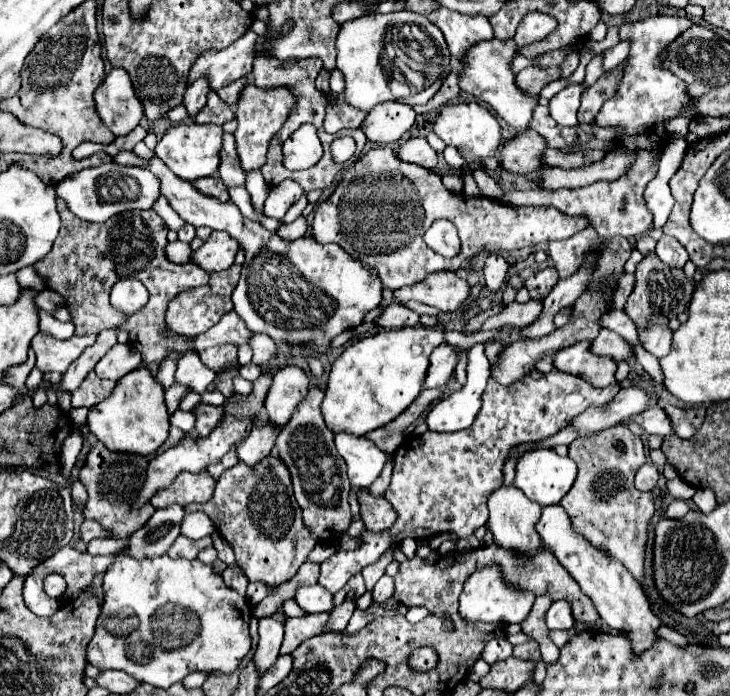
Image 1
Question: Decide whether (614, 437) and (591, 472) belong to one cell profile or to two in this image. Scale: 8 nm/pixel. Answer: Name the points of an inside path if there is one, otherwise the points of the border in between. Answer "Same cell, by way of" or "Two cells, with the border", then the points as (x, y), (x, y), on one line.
Same cell, by way of (593, 470)

